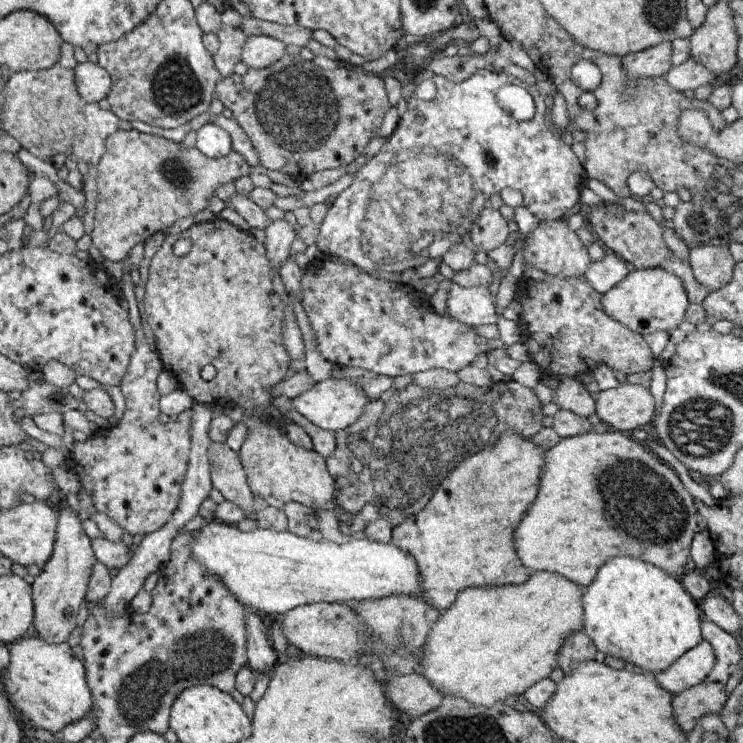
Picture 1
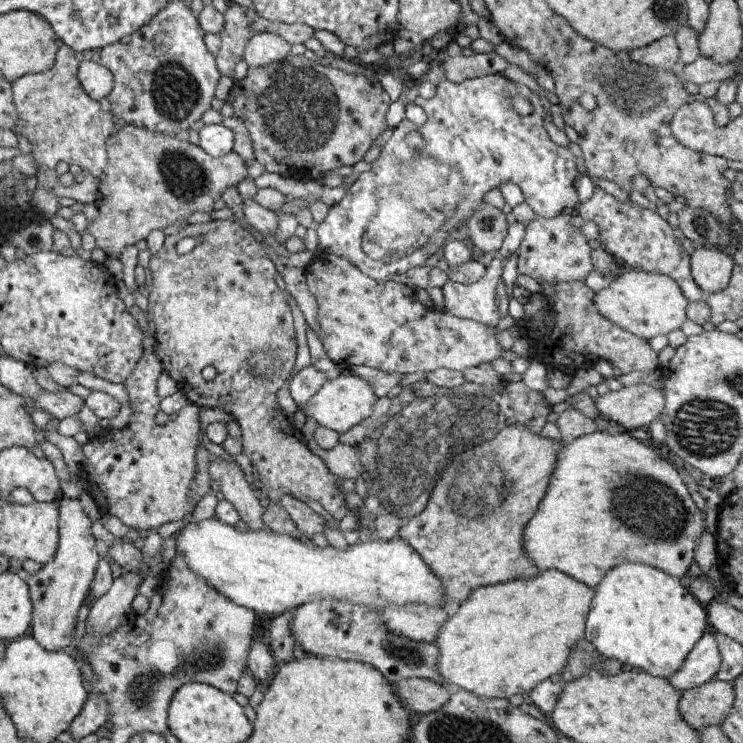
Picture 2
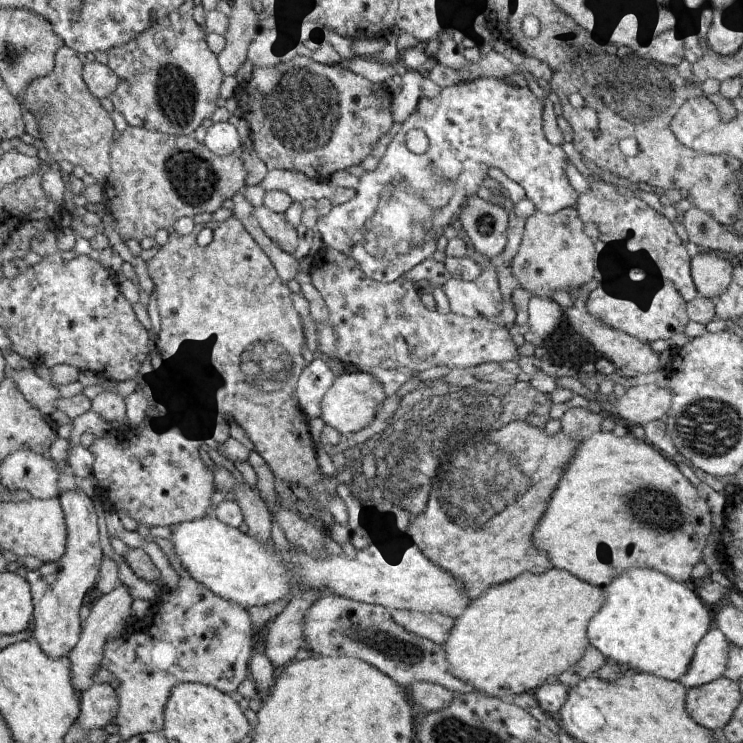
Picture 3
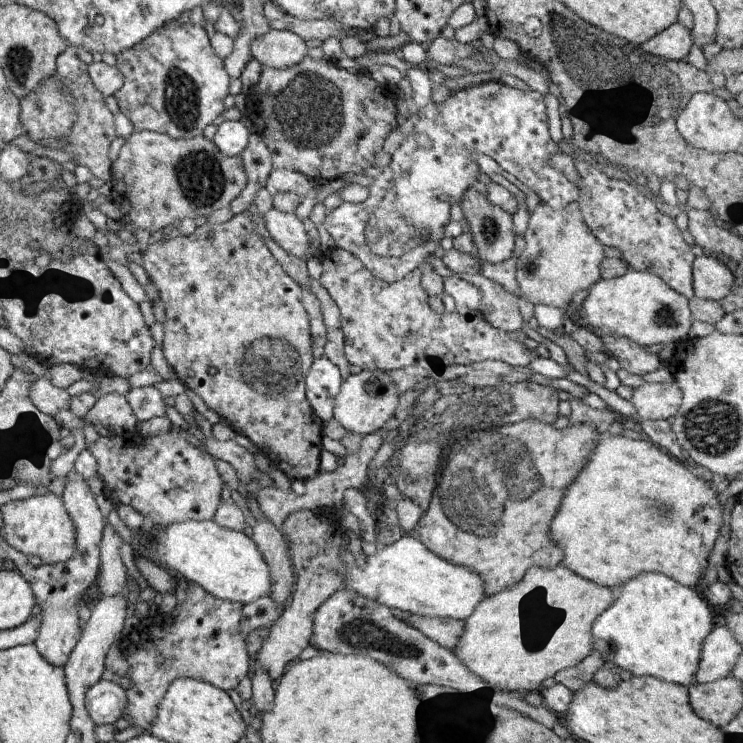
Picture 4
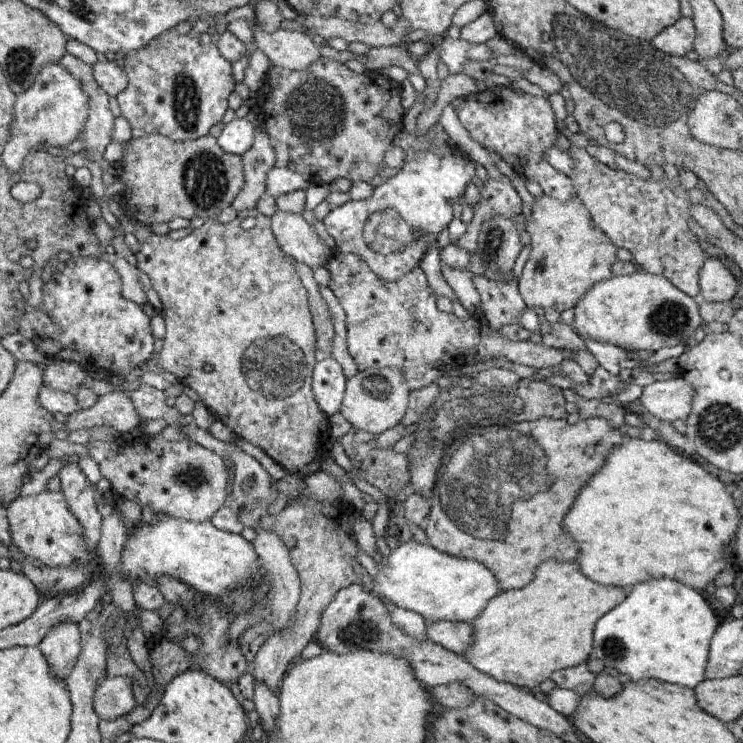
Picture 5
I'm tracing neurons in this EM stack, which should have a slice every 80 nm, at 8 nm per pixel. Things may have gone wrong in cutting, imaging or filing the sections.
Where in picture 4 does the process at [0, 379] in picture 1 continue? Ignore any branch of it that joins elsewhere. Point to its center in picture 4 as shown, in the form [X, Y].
[50, 400]

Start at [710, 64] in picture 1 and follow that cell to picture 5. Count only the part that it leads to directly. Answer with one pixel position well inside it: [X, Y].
[742, 20]

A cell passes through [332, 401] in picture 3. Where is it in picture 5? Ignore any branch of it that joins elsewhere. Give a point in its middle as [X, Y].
[376, 401]

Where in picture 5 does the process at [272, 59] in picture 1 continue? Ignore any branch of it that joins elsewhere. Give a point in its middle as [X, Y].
[288, 50]

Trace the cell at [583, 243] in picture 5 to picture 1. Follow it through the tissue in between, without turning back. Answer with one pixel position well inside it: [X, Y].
[555, 249]

